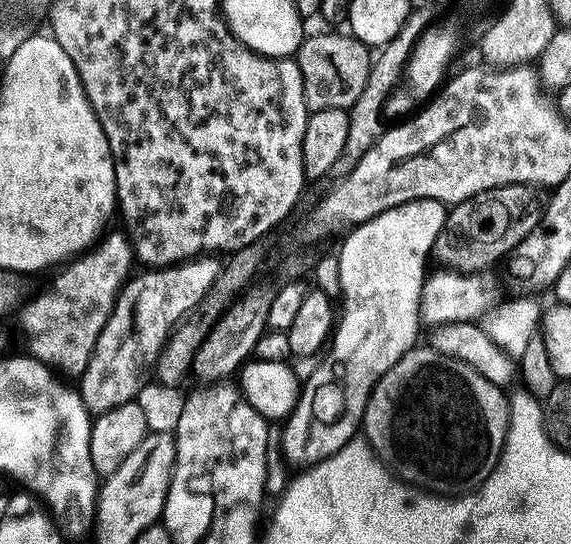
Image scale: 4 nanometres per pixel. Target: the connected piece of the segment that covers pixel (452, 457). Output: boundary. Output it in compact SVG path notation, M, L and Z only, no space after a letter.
M414 346L403 354L403 358L399 358L399 362L395 362L395 366L391 366L383 373L377 384L374 384L373 392L369 396L365 413L361 419L363 436L365 432L366 437L364 436L364 439L367 441L373 455L385 465L386 469L396 479L412 486L414 489L426 494L436 494L442 498L456 498L472 494L489 477L491 470L495 470L497 459L501 456L501 451L505 445L505 435L509 429L510 401L510 397L505 395L506 393L502 389L498 388L496 384L487 382L487 378L483 378L483 374L479 374L471 366L467 366L450 356L445 356L442 352L436 352L432 346L425 346L425 348Z

